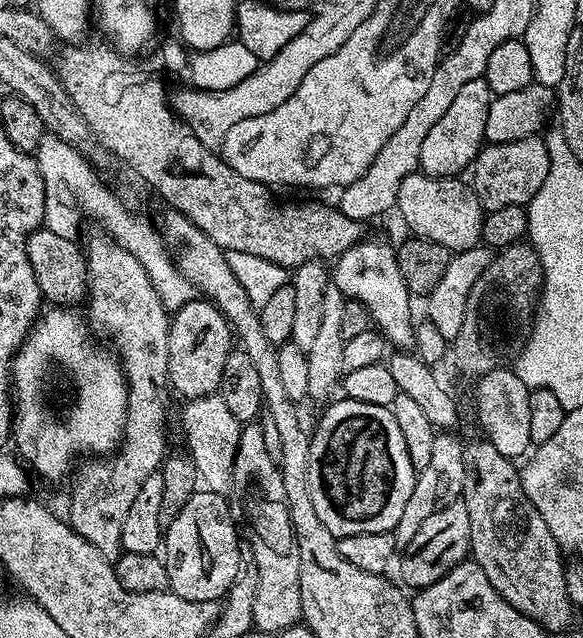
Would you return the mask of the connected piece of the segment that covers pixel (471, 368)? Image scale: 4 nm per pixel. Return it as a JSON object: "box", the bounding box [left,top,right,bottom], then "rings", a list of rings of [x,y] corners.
{"box":[451,242,541,378],"rings":[[[528,242],[500,249],[487,270],[479,274],[479,282],[475,282],[471,294],[467,294],[463,326],[459,326],[451,340],[451,356],[467,375],[472,378],[486,376],[492,368],[519,355],[533,331],[541,281],[539,254]]]}

